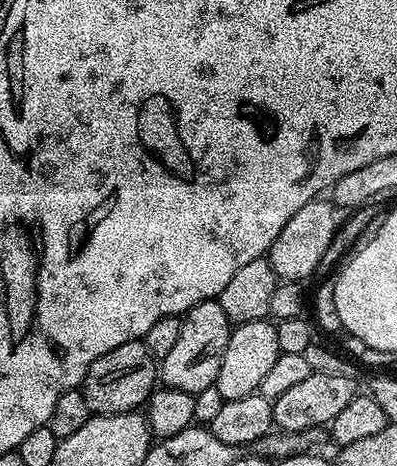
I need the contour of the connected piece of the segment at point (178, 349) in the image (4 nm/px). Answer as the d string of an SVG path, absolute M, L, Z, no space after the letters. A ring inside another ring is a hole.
M217 299L196 303L196 307L192 307L182 317L180 339L176 339L172 351L160 359L161 384L167 389L192 394L214 388L216 375L220 375L220 363L224 360L224 350L228 347L231 328L232 323L228 315L224 315L224 307L220 307Z

